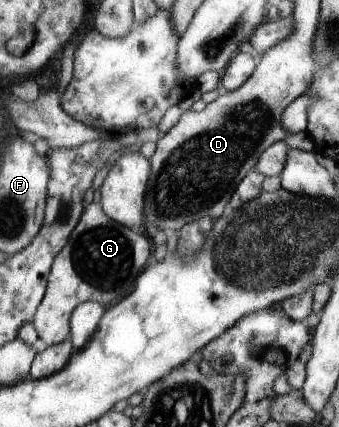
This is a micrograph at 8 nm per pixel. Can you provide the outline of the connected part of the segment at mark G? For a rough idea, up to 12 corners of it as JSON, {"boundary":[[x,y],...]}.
{"boundary":[[83,208],[33,316],[48,346],[72,311],[134,290],[154,250],[143,230]]}

